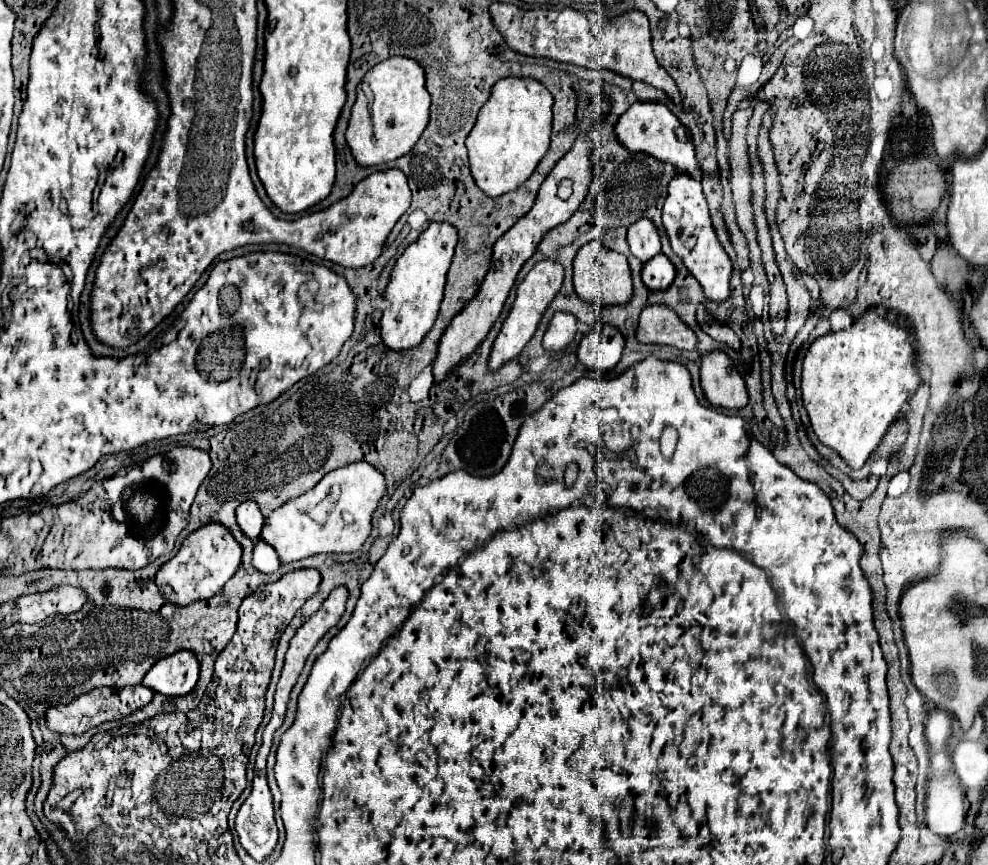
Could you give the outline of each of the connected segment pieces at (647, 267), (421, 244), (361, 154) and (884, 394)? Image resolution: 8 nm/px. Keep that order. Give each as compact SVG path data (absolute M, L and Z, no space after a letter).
M661 253L657 257L653 257L651 261L647 261L643 265L643 283L647 285L647 289L651 291L665 291L671 287L673 279L675 279L675 267L671 265L671 261Z
M437 221L431 223L427 231L423 231L417 241L413 241L397 259L391 281L383 293L383 297L387 299L387 309L381 317L381 339L389 349L405 351L417 347L433 327L443 301L445 277L451 267L451 257L457 243L457 229L451 223Z
M389 57L367 71L363 81L371 87L373 101L369 101L365 91L359 89L345 135L353 157L359 165L379 165L403 157L415 147L429 123L431 95L425 87L425 69L415 59Z
M871 309L855 319L849 331L827 333L811 343L803 363L803 403L819 441L835 449L851 469L861 469L883 441L891 423L899 417L901 407L917 391L919 381L917 351L909 341L909 331Z

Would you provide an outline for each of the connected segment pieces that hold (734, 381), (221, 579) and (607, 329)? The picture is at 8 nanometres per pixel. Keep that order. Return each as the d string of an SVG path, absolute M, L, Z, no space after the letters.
M719 349L701 353L701 387L707 401L723 409L743 409L747 389L733 361Z
M209 523L185 537L179 553L157 571L157 587L173 605L191 605L211 599L237 573L241 565L241 545L221 523Z
M605 323L599 325L601 327L591 329L581 339L577 357L588 370L603 372L613 369L619 363L623 355L625 339L615 327Z

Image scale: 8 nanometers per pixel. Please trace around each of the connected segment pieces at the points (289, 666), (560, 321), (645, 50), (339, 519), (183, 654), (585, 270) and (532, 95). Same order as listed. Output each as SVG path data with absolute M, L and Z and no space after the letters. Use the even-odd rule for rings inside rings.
M337 587L337 589L333 589L333 591L329 593L329 597L325 599L325 603L321 605L321 609L319 609L307 623L303 623L303 625L297 629L295 637L291 639L289 651L287 651L287 655L285 655L285 667L283 667L283 671L281 671L281 679L279 679L277 691L275 691L273 715L271 715L271 721L267 723L267 727L265 727L265 731L263 731L263 745L273 745L273 733L283 725L283 719L285 719L285 711L287 711L287 703L289 703L289 693L291 693L291 689L293 689L293 685L295 685L295 681L297 681L297 677L299 677L299 673L301 673L301 669L303 669L303 665L305 665L309 653L311 653L313 647L317 645L317 641L341 619L343 611L345 611L347 597L349 597L347 587Z
M555 311L543 335L543 349L559 353L571 345L577 333L577 319L567 311Z
M491 3L489 7L495 29L503 35L507 45L523 55L547 57L559 63L575 63L589 69L609 69L619 75L649 83L663 89L675 105L681 105L679 89L675 81L667 75L663 67L655 61L651 49L651 33L647 17L633 9L621 17L607 19L595 11L575 11L575 9L521 9L511 3Z
M357 461L357 463L339 467L327 473L307 495L287 501L285 505L275 509L267 517L267 521L263 519L259 505L255 501L241 503L237 507L237 523L249 539L255 539L261 533L261 537L267 539L267 543L275 547L281 565L293 563L311 555L319 555L319 553L353 553L353 551L359 551L359 547L369 537L371 517L383 495L385 495L385 477L367 461ZM335 483L339 483L341 487L339 501L329 513L317 515L315 513L317 505L325 499L325 493Z
M177 651L155 663L143 677L143 685L167 695L181 697L193 691L199 681L199 661L191 651Z
M591 241L579 249L573 261L573 283L579 297L595 305L627 305L633 297L631 269L627 257L617 251L605 249L601 241Z
M505 77L493 85L491 97L481 107L477 123L467 137L471 175L487 197L515 191L531 177L551 143L551 107L553 95L537 79Z

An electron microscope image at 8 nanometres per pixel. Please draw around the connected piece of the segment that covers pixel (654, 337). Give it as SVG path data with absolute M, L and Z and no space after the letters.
M647 305L643 309L639 327L637 327L637 341L641 343L657 343L657 345L673 345L677 349L695 349L697 337L683 321L679 321L673 309L663 305Z

